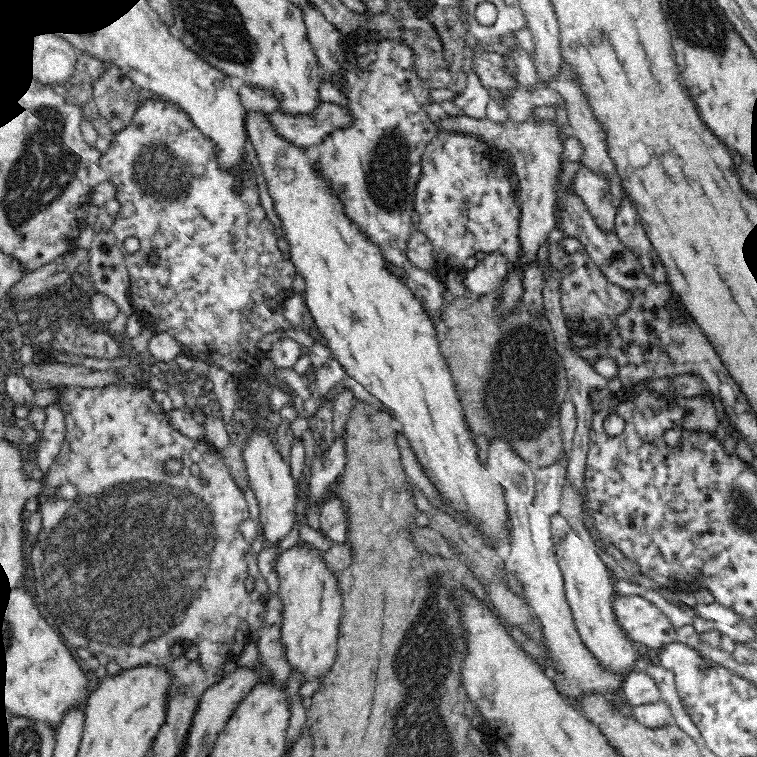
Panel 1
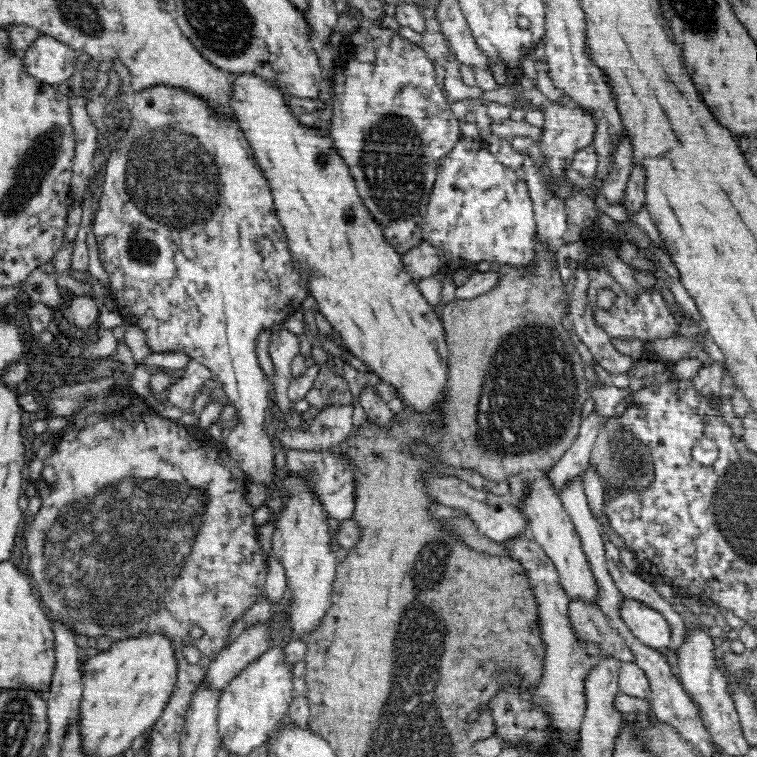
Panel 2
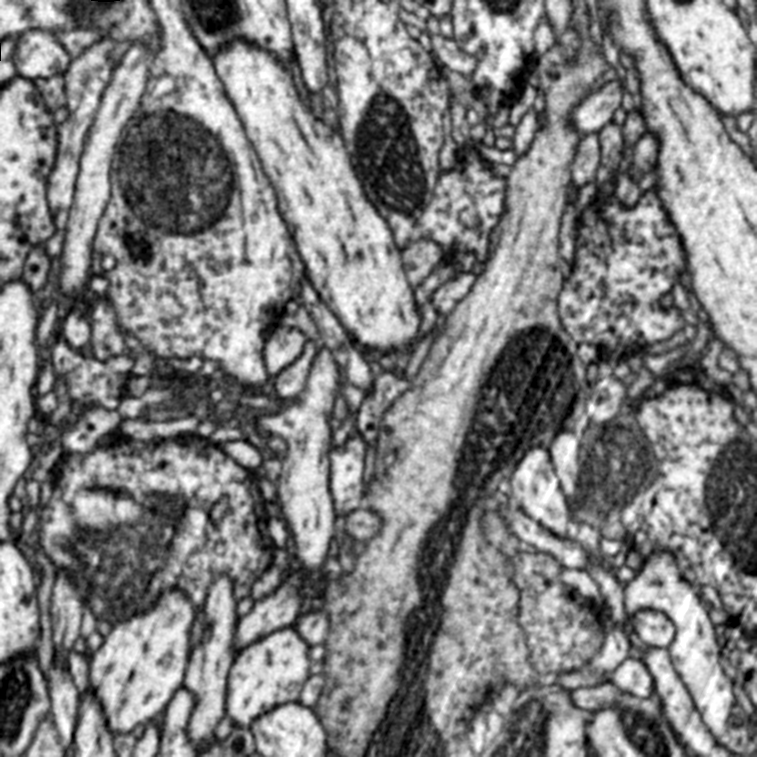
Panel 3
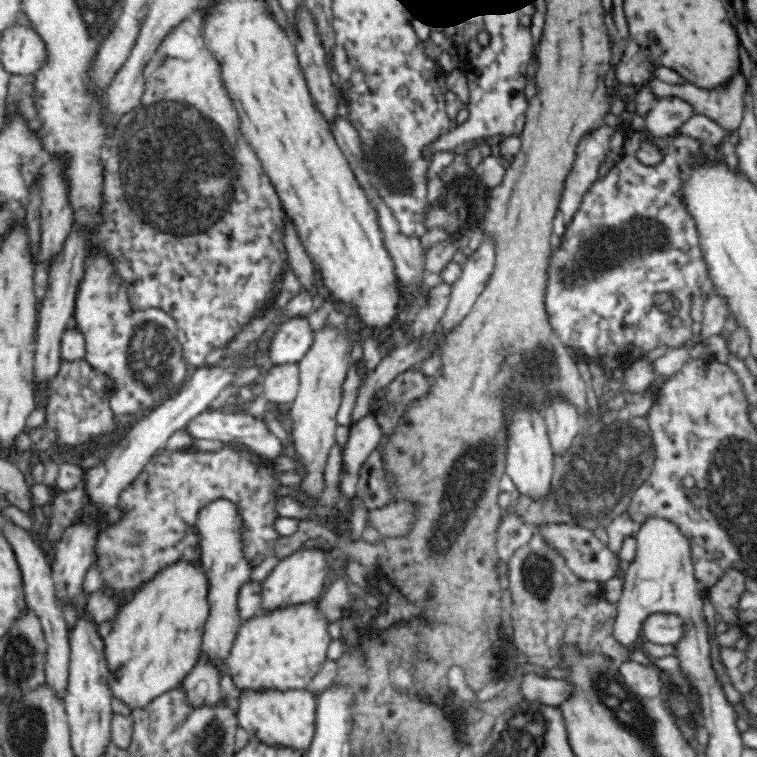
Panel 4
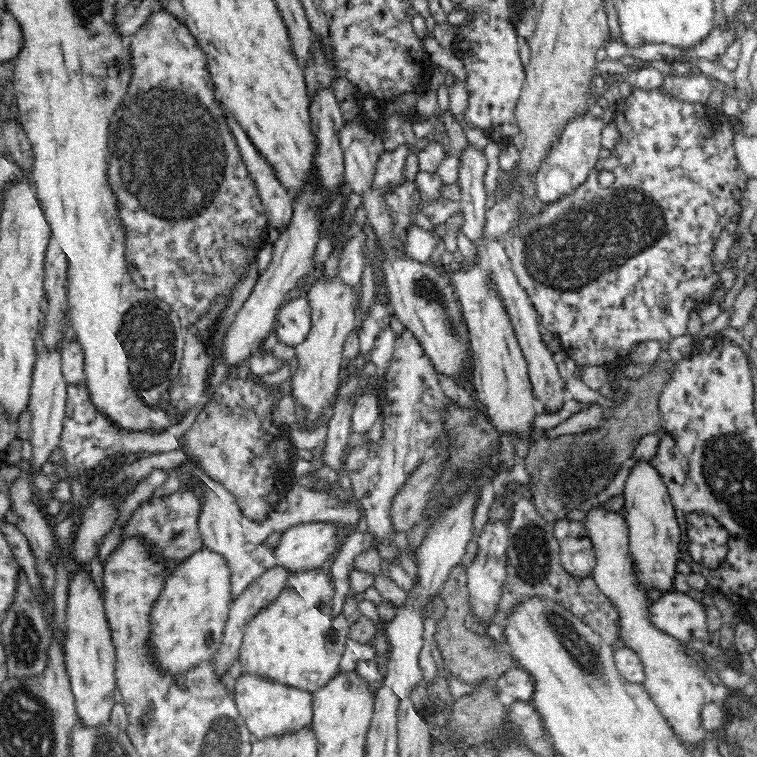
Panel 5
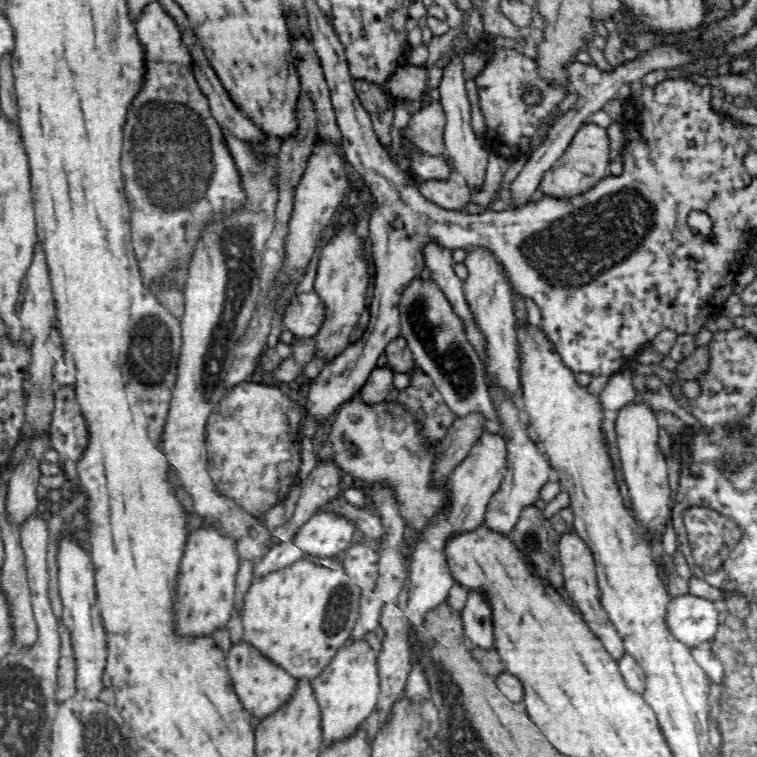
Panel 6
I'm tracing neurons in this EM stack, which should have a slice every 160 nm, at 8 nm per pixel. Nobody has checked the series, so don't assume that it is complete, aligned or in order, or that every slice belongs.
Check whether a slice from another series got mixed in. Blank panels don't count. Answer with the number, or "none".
none

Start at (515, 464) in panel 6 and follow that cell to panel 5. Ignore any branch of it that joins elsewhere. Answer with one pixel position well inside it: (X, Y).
(485, 576)

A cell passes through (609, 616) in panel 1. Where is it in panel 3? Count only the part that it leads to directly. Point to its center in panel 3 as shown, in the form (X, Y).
(536, 490)

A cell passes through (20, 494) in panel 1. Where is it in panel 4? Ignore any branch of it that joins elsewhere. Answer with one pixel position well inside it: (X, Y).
(5, 349)

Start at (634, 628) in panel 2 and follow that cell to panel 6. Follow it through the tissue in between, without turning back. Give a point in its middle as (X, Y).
(694, 620)

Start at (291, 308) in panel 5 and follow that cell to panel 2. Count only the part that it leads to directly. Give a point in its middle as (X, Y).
(283, 346)

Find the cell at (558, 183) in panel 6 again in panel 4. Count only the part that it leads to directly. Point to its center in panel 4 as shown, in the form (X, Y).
(594, 147)

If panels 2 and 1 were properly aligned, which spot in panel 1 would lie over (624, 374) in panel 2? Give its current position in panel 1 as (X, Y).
(614, 367)

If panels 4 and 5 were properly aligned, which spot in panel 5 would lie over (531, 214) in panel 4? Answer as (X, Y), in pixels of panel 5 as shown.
(523, 204)

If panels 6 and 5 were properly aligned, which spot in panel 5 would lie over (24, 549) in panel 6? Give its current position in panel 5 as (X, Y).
(26, 554)

